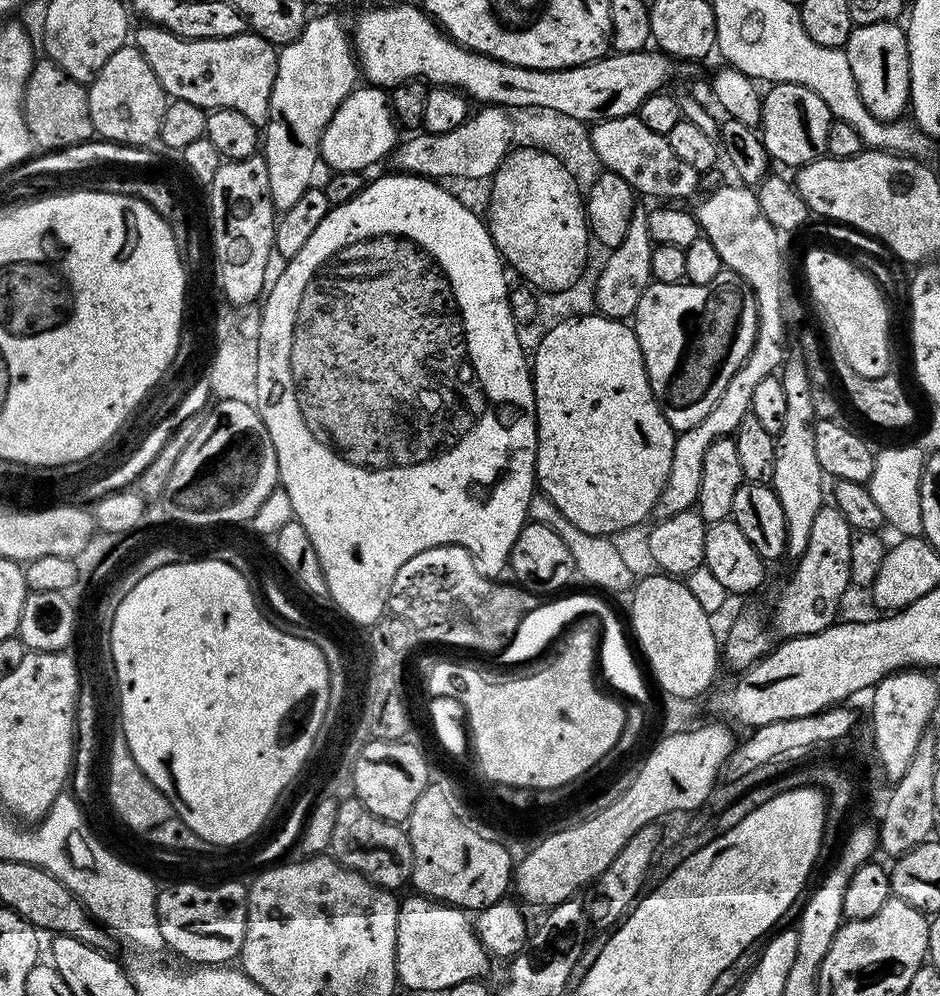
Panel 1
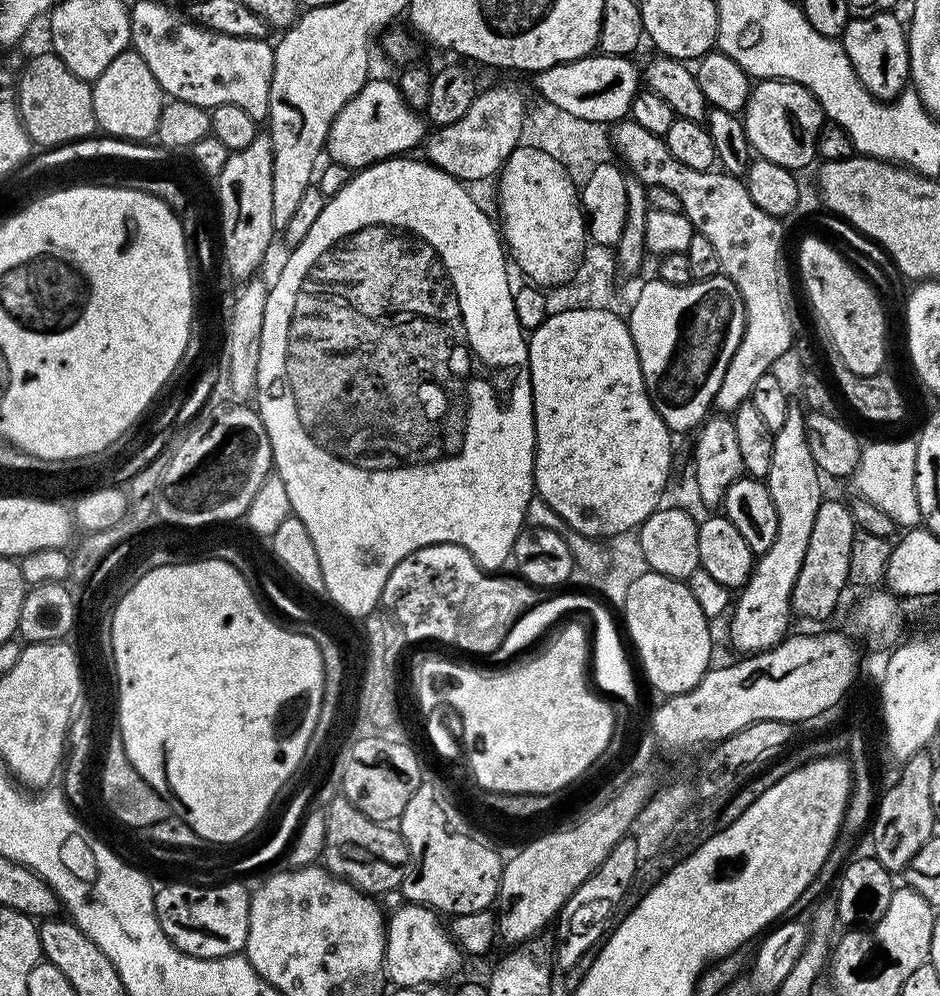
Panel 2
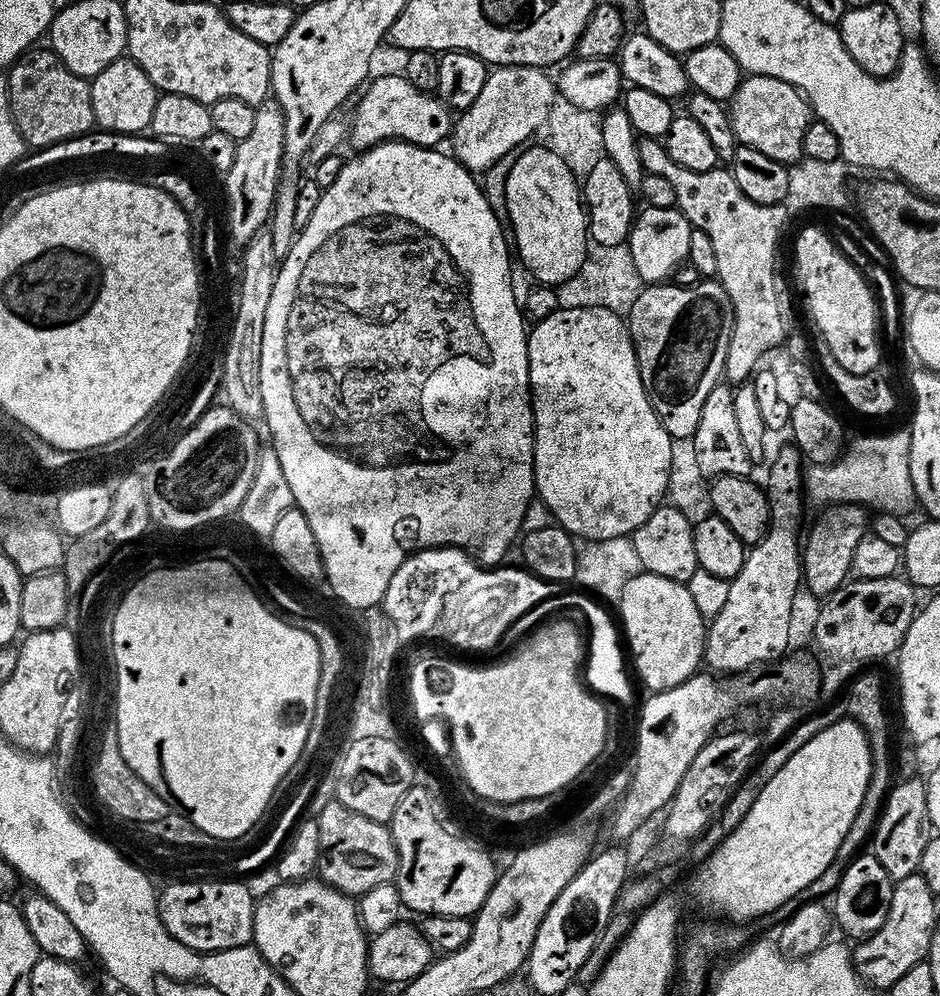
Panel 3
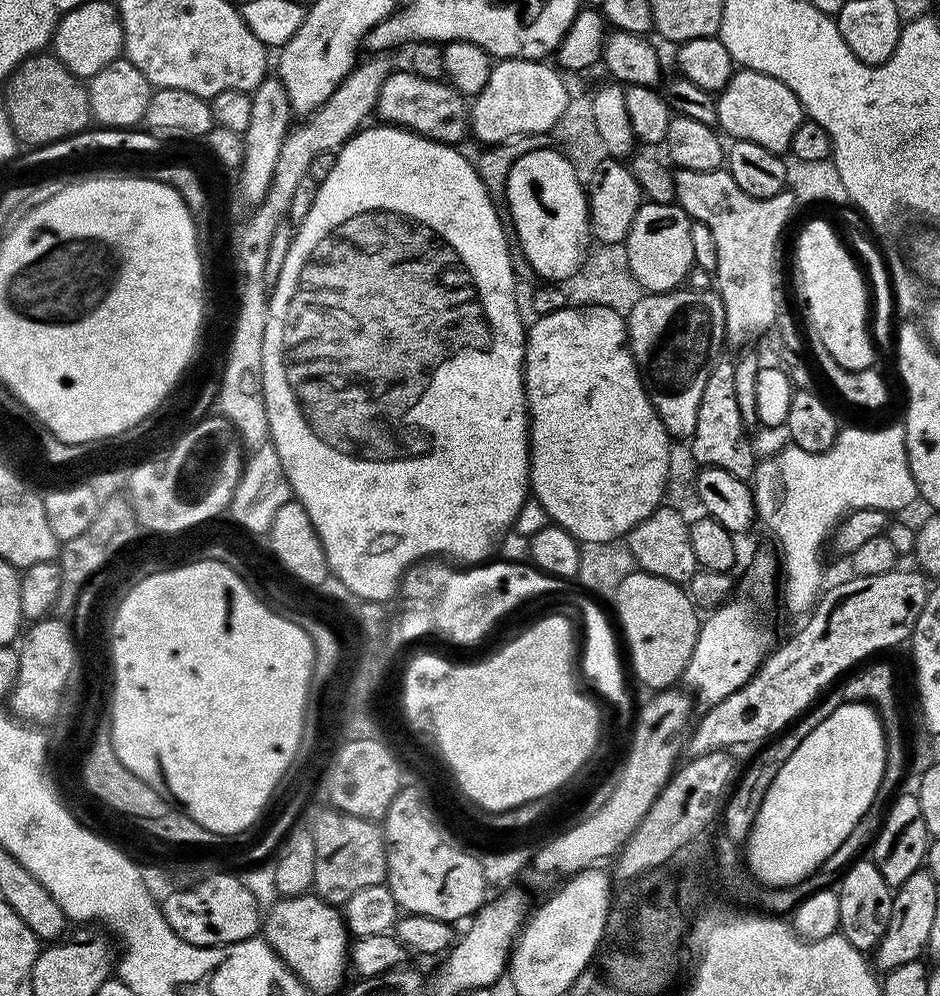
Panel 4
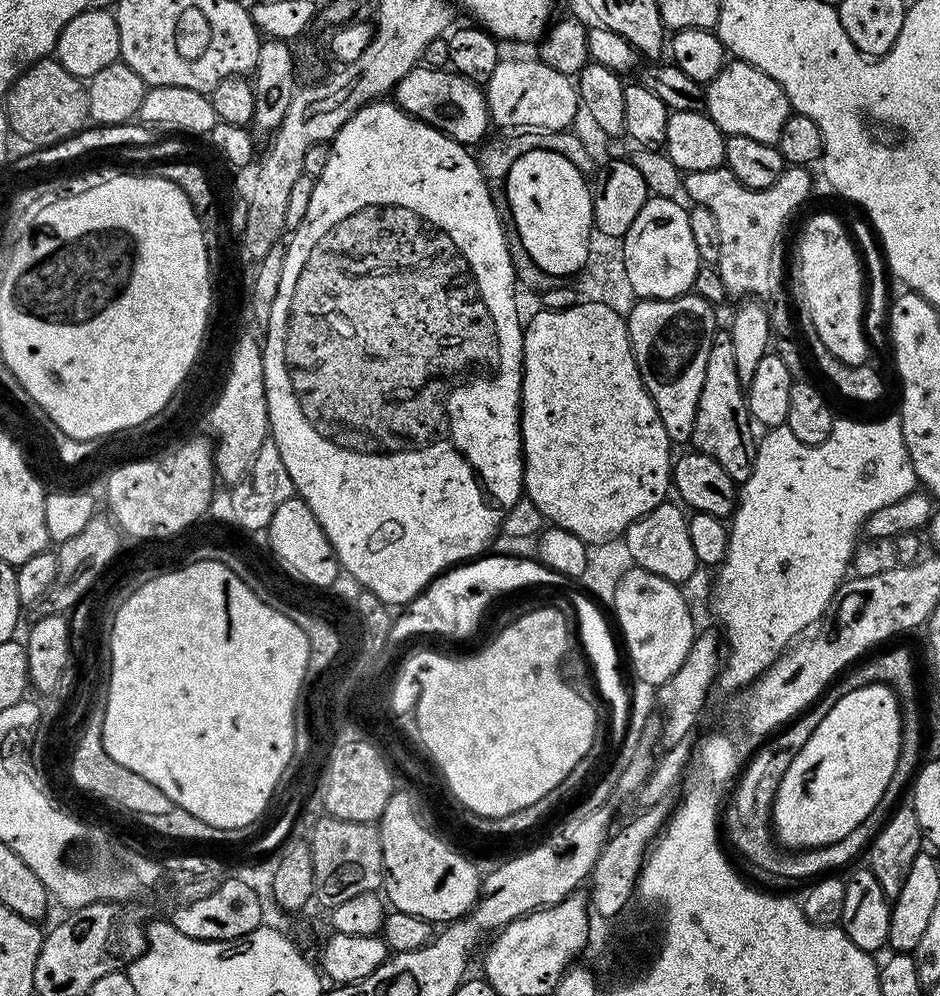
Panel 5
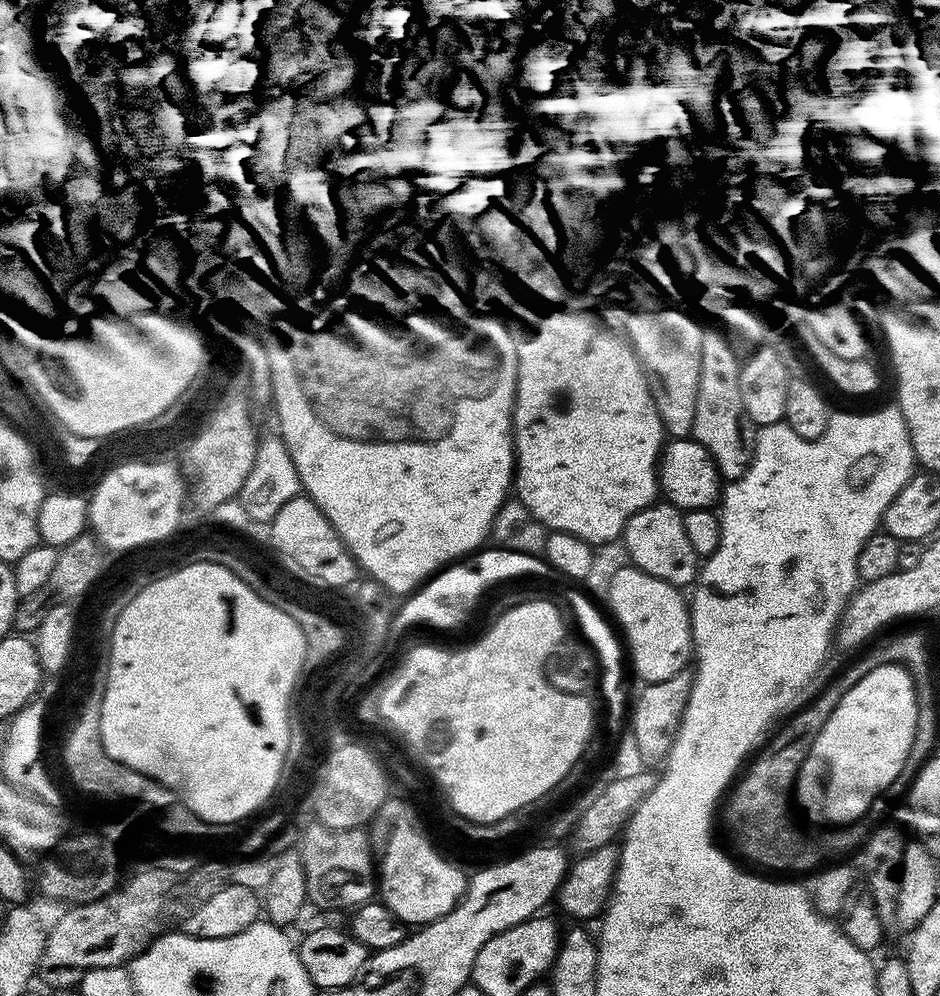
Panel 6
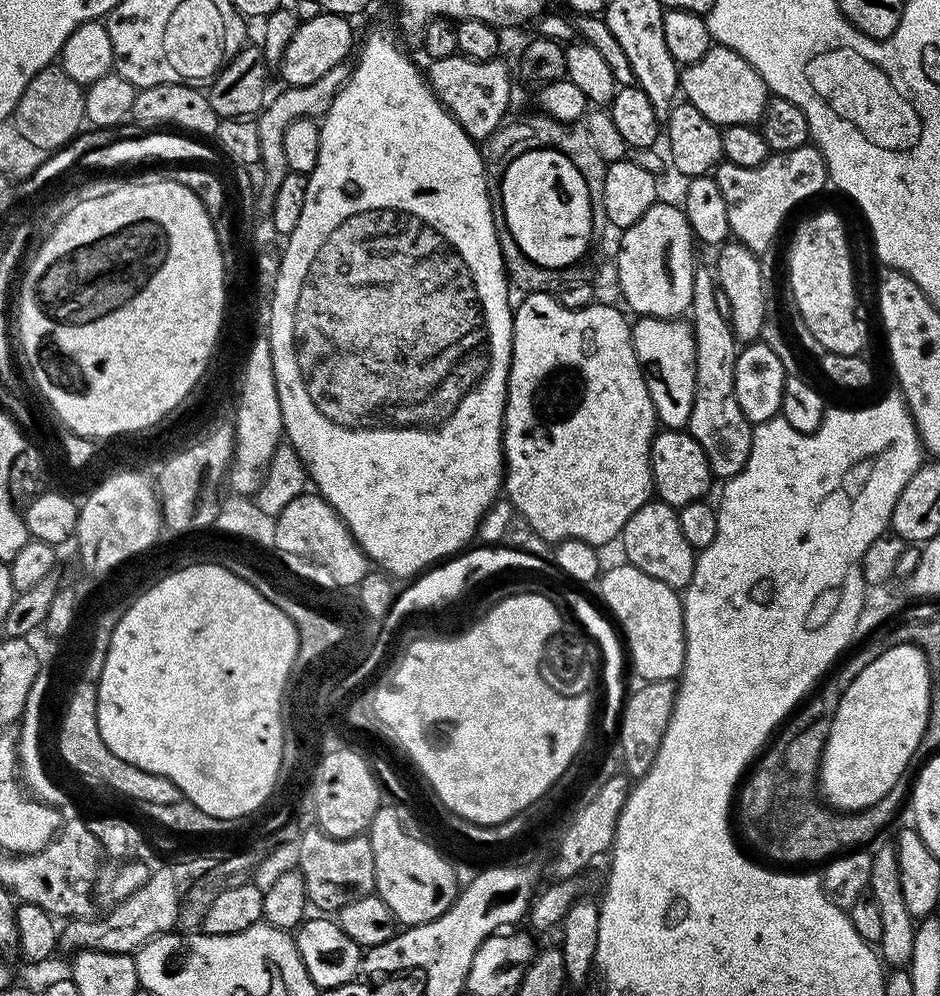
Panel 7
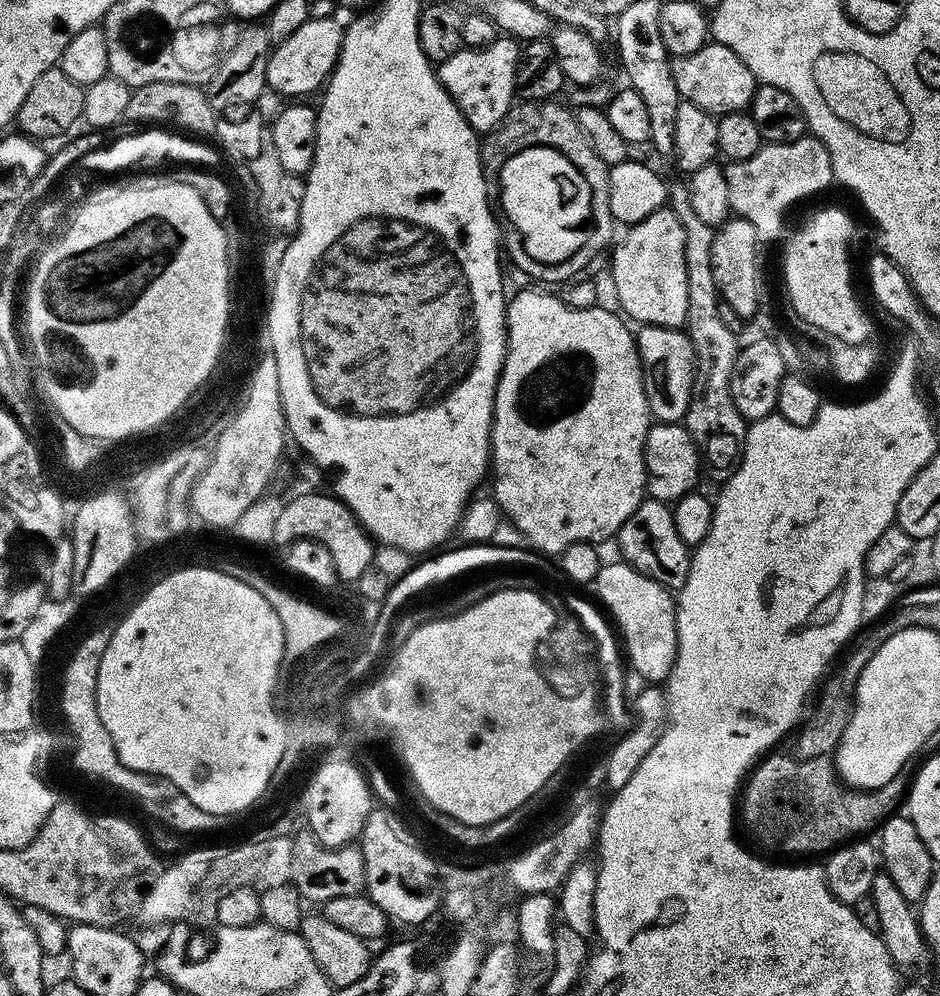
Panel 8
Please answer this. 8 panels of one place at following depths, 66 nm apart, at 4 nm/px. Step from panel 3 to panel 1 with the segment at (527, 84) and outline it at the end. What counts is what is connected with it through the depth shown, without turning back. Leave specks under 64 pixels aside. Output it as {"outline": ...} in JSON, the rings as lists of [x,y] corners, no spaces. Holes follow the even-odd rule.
{"outline":[[[485,105],[464,121],[458,129],[447,134],[415,133],[406,142],[401,141],[389,155],[388,163],[395,173],[424,176],[428,179],[463,180],[473,182],[482,178],[489,179],[500,167],[512,146],[511,115],[496,105]]]}

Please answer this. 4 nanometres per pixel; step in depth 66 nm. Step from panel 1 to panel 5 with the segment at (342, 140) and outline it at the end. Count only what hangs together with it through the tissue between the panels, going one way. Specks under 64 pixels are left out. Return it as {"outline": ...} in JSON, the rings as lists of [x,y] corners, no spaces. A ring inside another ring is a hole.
{"outline":[[[413,66],[410,74],[406,74],[406,78],[396,84],[394,103],[400,111],[421,120],[423,124],[434,126],[440,132],[445,132],[459,144],[476,146],[489,135],[490,119],[485,89],[477,81],[463,76],[461,72]]]}

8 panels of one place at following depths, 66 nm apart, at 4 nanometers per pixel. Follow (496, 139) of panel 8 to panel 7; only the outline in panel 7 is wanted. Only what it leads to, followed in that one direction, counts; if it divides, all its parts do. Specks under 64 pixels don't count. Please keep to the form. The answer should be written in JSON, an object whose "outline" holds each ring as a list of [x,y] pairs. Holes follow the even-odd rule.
{"outline":[[[535,112],[522,120],[505,121],[496,129],[496,132],[483,141],[481,156],[484,158],[485,175],[492,178],[501,173],[502,168],[519,154],[526,153],[531,148],[555,148],[564,156],[570,158],[577,166],[579,172],[586,182],[587,192],[591,200],[592,226],[595,231],[600,232],[607,229],[608,215],[604,206],[605,178],[608,163],[598,154],[596,148],[590,141],[588,129],[581,123],[564,123],[549,116],[548,113]]]}

